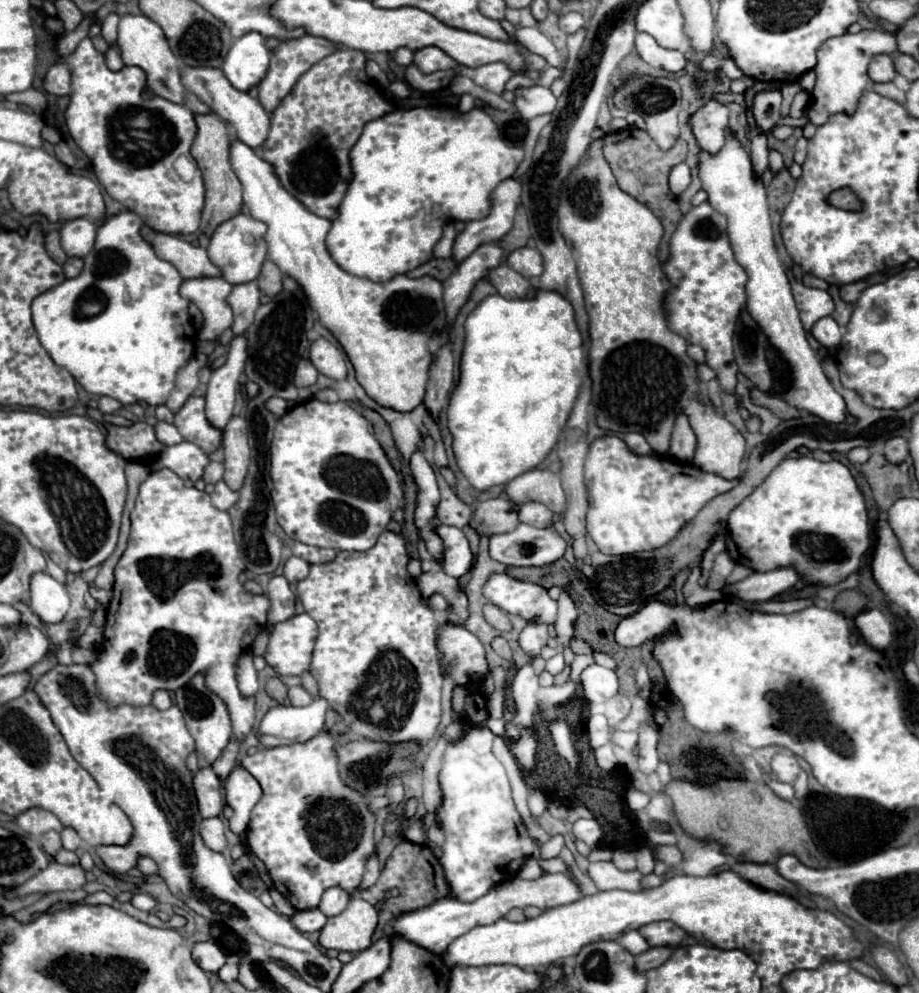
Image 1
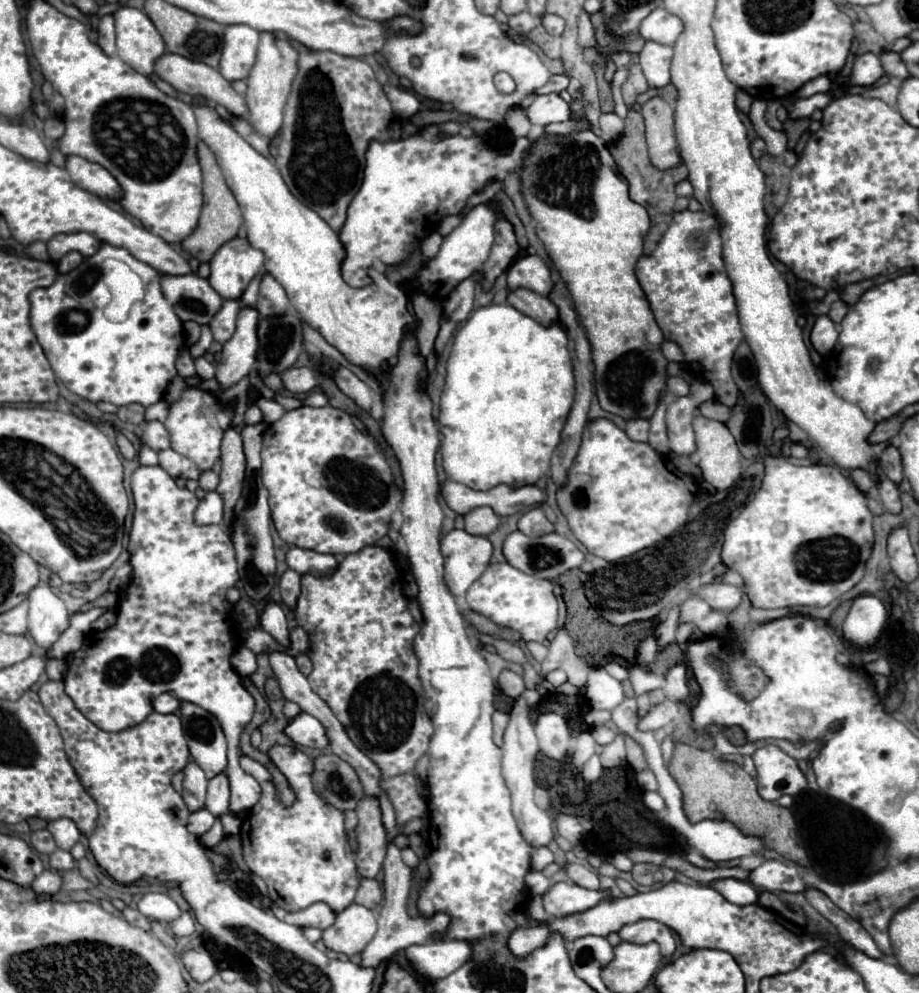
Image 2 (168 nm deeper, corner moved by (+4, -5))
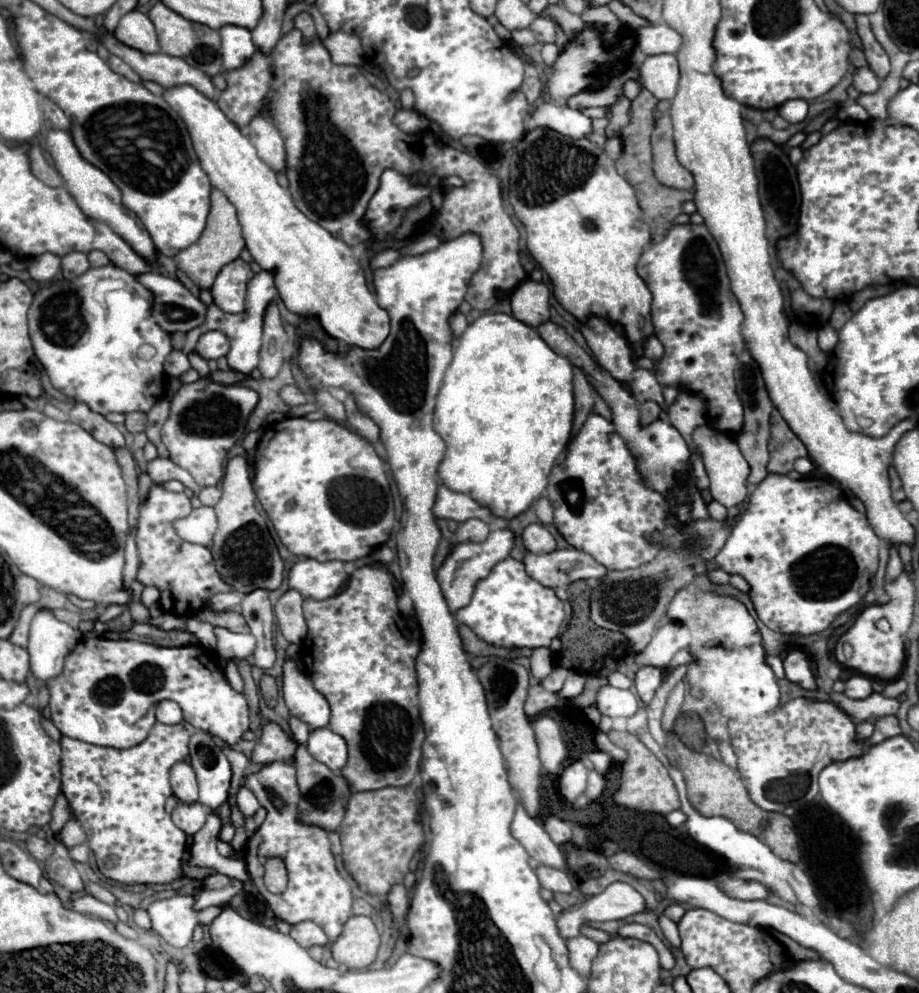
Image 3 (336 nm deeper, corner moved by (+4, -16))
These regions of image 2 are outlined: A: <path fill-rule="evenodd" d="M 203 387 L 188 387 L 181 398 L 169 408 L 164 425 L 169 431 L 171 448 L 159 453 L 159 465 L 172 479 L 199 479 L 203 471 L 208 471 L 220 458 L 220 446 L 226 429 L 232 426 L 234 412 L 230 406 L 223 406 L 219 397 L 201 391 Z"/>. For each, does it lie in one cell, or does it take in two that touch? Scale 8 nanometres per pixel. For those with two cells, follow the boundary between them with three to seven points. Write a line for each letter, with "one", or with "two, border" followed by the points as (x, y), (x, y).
A: two, border (171, 448), (190, 458), (201, 472)

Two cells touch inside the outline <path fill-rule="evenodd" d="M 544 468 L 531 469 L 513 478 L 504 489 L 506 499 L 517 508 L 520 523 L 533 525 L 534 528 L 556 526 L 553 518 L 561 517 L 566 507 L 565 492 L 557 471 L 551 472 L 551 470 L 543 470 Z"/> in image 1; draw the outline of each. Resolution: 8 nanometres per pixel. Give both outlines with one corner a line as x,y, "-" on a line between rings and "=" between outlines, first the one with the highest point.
544,468
531,469
508,482
504,489
506,499
515,508
529,501
540,502
555,516
561,517
566,507
564,488
557,471
551,472
=
526,502
517,508
520,523
533,525
534,528
550,528
556,526
554,512
540,502

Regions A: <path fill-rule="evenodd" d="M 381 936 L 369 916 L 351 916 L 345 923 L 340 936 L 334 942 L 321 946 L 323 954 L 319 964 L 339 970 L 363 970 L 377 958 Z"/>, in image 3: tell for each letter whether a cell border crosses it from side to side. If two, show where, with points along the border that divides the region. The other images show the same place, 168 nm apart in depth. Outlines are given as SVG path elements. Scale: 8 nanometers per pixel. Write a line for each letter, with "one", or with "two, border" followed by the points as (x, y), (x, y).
A: two, border (333, 942), (330, 945), (332, 955), (349, 970)

